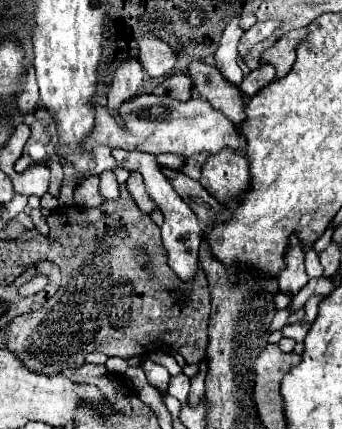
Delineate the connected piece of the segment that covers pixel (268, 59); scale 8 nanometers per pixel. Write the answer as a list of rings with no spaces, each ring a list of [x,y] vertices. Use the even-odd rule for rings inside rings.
[[[297,29],[297,31],[289,31],[285,33],[271,49],[267,49],[261,57],[261,63],[273,63],[277,69],[277,79],[285,77],[289,73],[289,69],[295,63],[295,49],[301,41],[307,39],[307,29]]]

